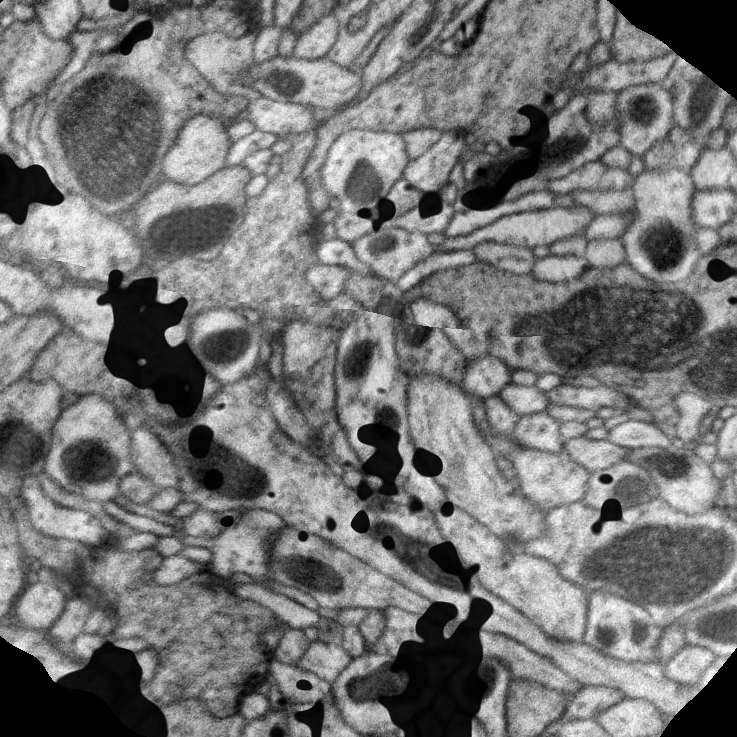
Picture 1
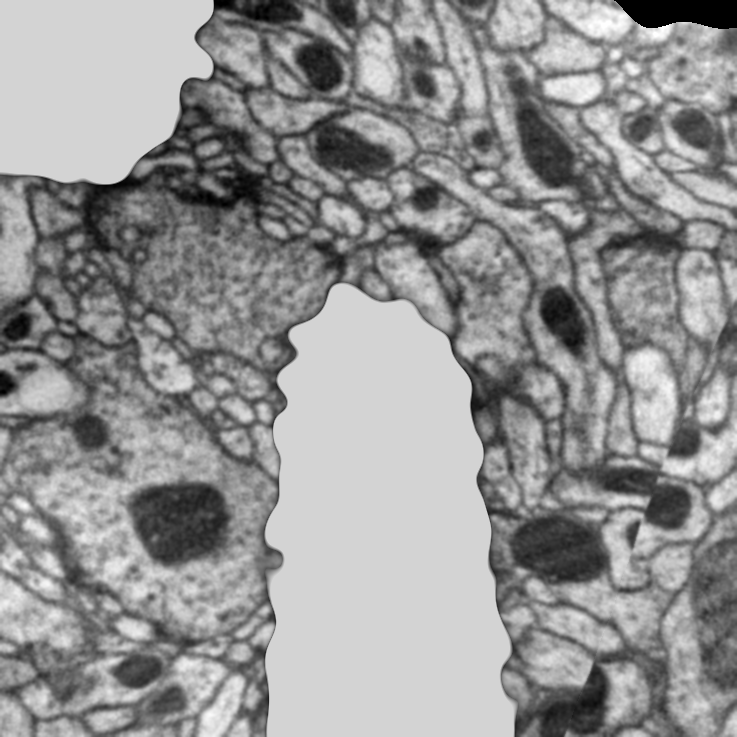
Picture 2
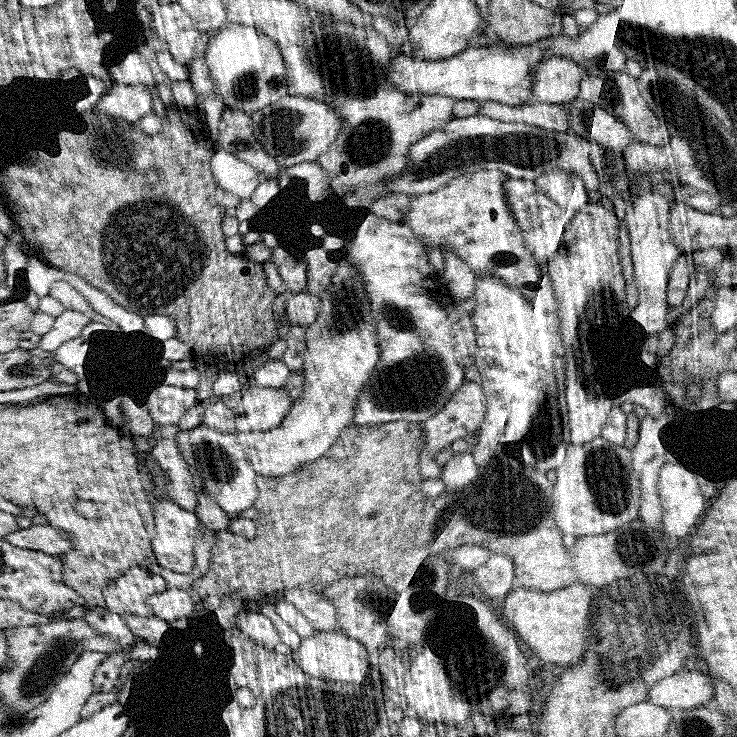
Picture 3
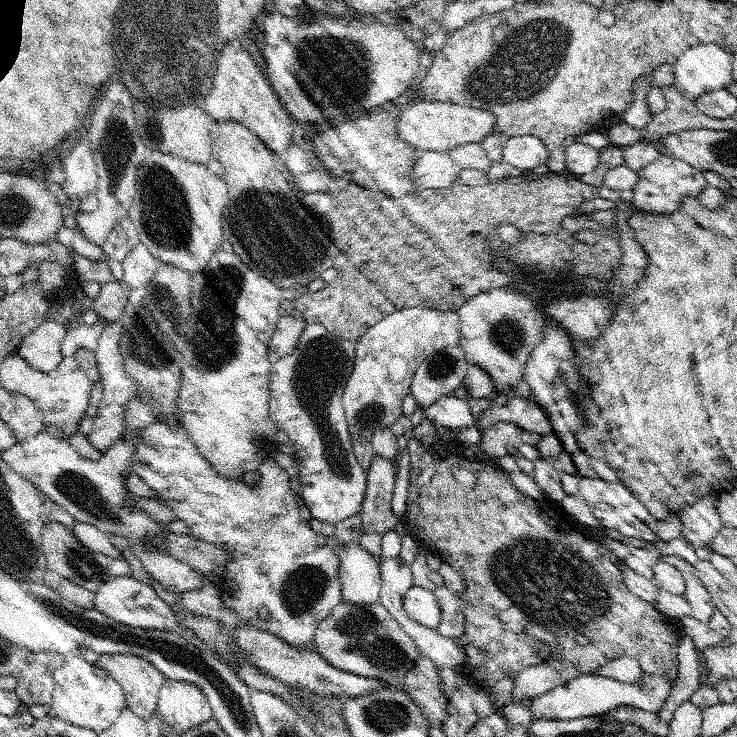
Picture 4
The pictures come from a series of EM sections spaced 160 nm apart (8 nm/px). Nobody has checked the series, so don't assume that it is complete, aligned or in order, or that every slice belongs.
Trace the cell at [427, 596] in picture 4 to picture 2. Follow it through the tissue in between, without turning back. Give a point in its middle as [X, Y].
[346, 221]

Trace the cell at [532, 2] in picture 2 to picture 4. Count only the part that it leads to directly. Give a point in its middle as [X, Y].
[182, 706]

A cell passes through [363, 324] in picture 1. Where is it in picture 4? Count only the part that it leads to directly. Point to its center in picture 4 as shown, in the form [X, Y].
[307, 389]

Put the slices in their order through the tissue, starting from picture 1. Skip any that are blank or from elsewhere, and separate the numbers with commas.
1, 3, 4, 2

